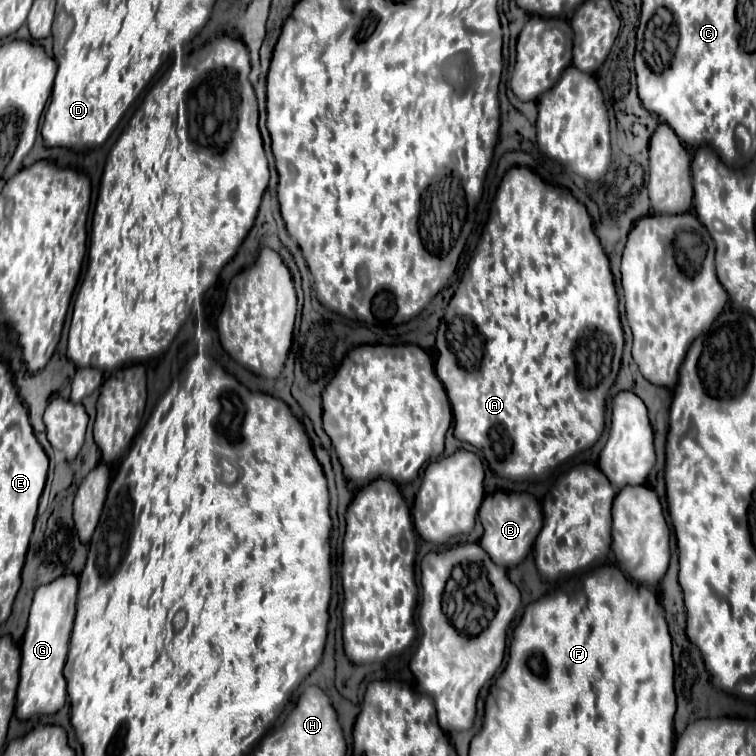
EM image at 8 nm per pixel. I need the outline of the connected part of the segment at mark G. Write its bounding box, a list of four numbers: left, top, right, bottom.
[16,574,78,720]

